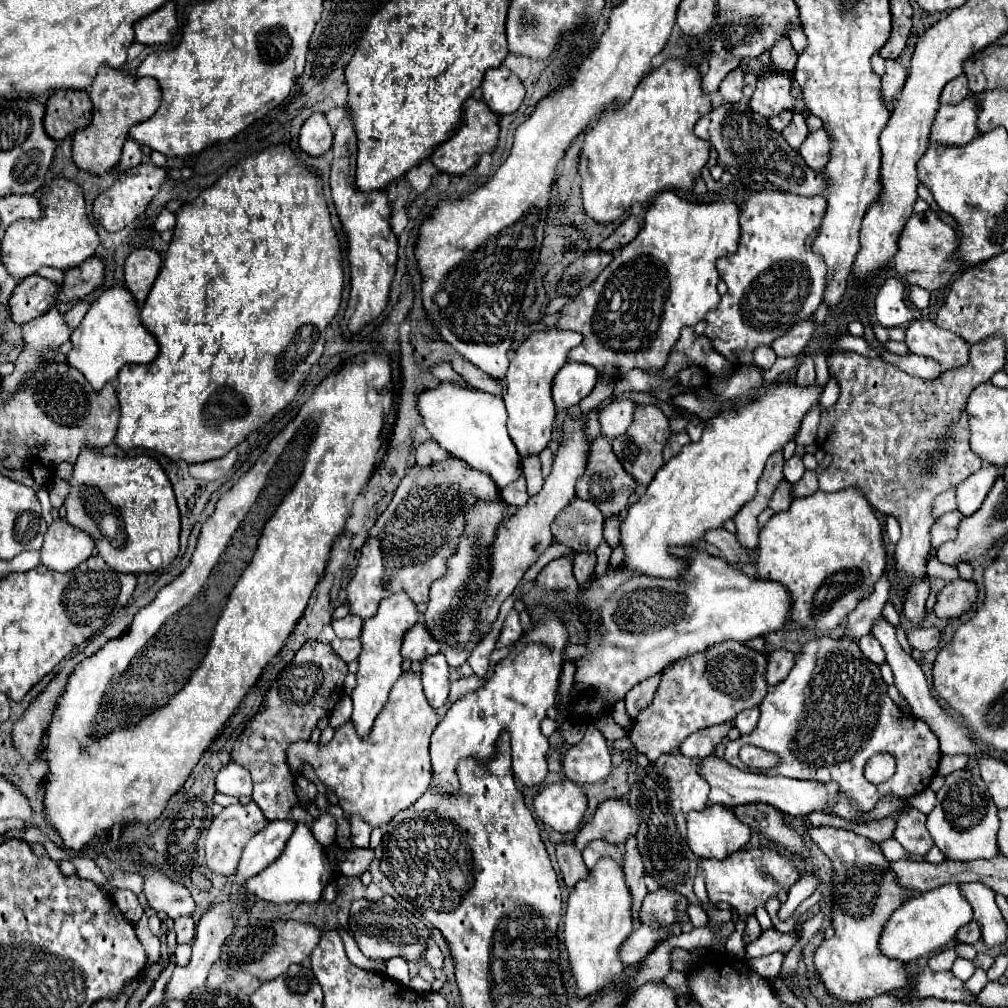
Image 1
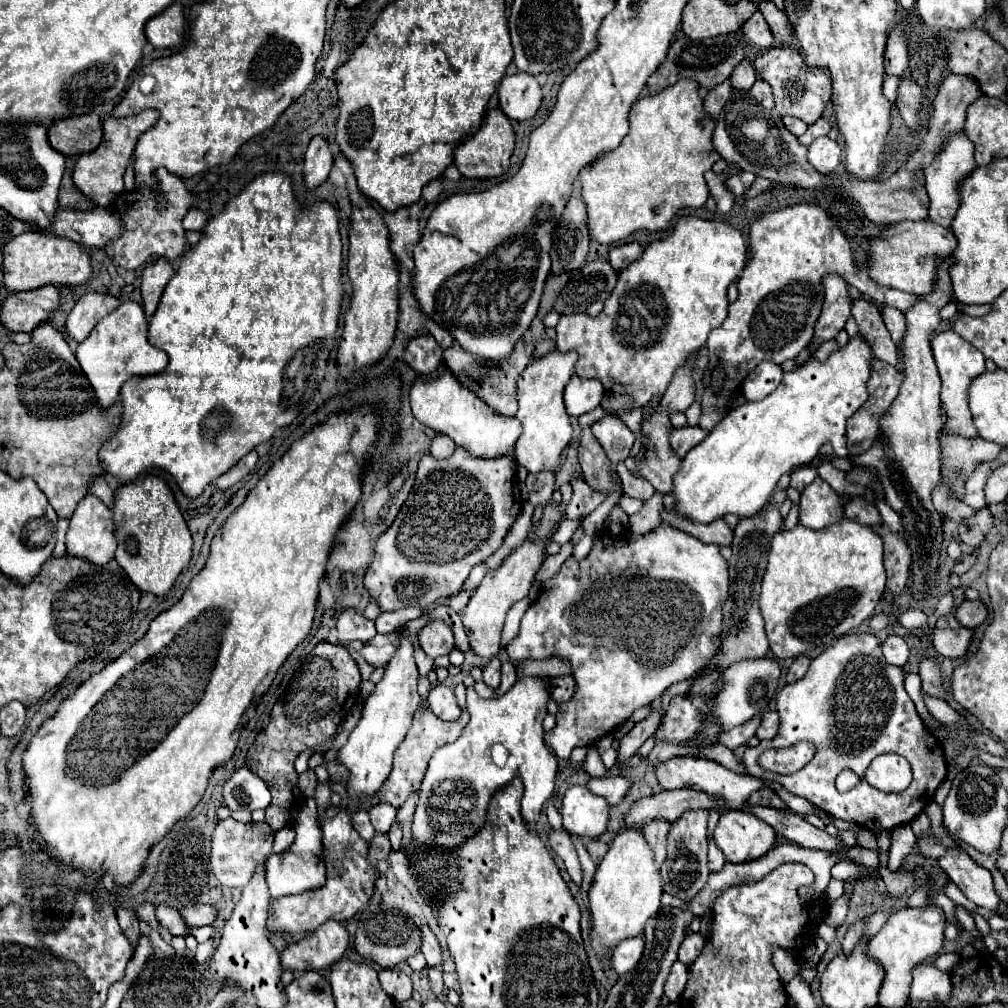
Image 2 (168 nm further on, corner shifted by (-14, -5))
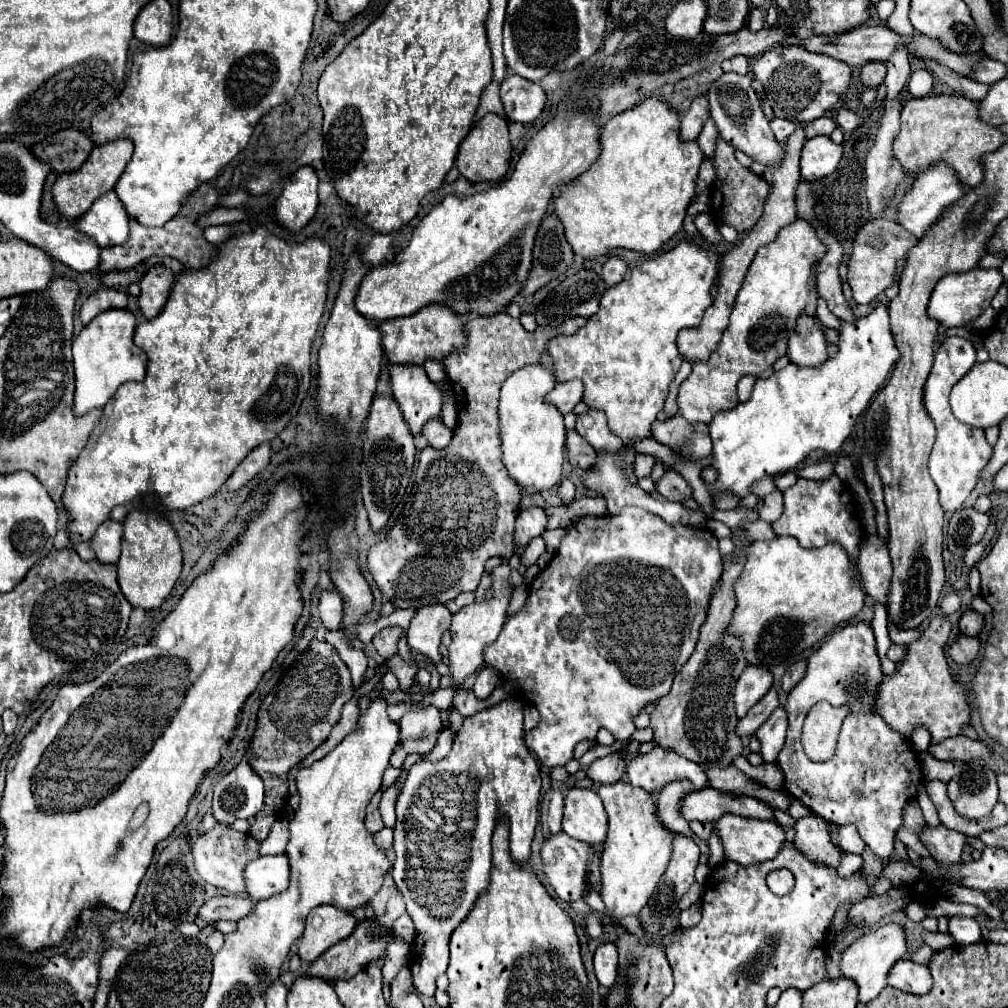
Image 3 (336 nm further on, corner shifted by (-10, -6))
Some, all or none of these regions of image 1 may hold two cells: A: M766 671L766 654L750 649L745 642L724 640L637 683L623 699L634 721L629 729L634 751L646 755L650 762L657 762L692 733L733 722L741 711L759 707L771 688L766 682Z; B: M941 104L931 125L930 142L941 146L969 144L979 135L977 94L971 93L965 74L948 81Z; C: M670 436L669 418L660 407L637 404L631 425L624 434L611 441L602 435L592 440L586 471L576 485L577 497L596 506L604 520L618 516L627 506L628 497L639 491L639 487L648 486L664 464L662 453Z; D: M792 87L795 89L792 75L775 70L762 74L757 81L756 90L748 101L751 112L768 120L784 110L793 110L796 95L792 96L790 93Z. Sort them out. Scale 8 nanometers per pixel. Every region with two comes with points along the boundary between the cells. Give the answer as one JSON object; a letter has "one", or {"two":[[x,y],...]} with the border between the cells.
{"A":{"two":[[663,672],[653,692],[651,701],[634,717],[634,720]]},"B":{"two":[[970,92],[956,103],[941,104]]},"C":{"two":[[610,441],[613,454],[621,466],[640,486]]},"D":"one"}

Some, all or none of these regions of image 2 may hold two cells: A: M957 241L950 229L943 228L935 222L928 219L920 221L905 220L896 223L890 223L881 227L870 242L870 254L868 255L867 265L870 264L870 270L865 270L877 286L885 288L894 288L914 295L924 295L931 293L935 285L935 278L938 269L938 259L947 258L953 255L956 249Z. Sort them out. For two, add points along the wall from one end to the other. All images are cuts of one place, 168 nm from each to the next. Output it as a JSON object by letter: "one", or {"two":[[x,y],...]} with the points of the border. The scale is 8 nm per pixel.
{"A":"one"}

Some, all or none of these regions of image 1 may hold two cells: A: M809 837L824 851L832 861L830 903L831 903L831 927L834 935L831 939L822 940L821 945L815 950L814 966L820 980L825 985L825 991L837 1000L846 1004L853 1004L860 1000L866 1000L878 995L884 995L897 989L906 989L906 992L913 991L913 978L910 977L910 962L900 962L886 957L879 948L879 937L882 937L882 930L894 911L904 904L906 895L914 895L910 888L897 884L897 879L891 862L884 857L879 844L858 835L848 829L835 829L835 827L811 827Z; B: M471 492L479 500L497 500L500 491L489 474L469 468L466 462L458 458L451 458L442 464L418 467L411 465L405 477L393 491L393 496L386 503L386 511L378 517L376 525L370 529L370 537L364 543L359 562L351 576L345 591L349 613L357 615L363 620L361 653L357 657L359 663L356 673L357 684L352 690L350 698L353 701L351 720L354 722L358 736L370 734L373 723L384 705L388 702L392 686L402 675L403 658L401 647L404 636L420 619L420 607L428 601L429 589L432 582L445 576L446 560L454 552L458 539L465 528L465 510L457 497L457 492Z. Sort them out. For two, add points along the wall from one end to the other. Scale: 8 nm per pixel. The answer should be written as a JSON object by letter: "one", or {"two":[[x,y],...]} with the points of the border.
{"A":"one","B":{"two":[[419,607],[404,591],[390,593],[379,601],[375,613],[363,620]]}}

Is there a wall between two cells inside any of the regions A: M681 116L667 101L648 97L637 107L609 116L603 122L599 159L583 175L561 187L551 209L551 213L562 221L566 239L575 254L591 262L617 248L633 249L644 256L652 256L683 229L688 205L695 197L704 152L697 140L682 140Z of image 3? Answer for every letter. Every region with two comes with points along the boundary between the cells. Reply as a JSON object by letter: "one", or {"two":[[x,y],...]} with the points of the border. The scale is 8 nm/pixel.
{"A":"one"}

